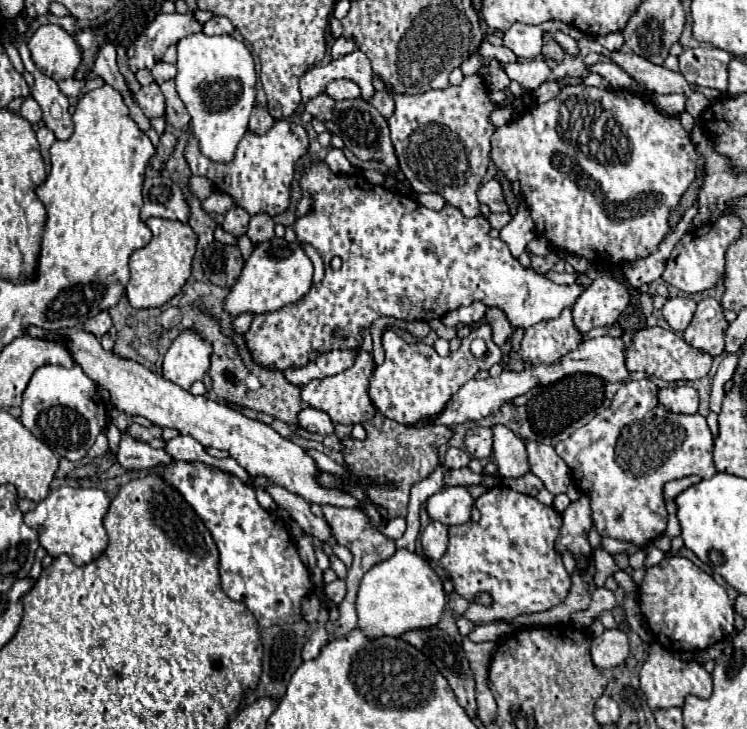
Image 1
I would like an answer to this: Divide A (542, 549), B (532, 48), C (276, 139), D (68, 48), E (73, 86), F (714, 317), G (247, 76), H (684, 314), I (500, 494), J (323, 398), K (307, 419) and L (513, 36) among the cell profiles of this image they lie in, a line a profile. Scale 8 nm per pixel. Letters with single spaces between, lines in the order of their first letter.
A I
B L
C
D
E
F
G
H
J
K

